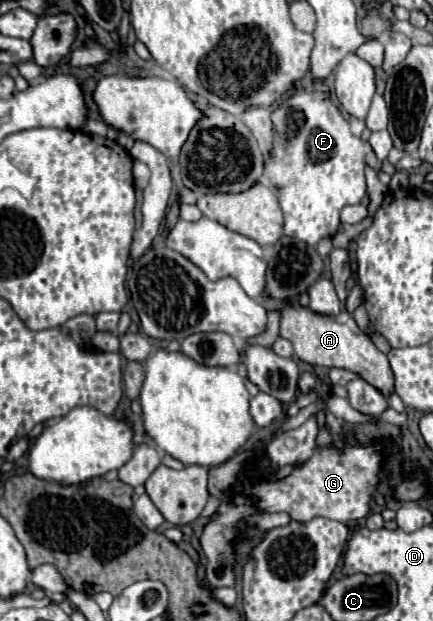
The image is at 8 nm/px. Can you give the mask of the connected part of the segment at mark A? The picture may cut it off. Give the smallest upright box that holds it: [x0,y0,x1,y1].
[281,303,395,399]

